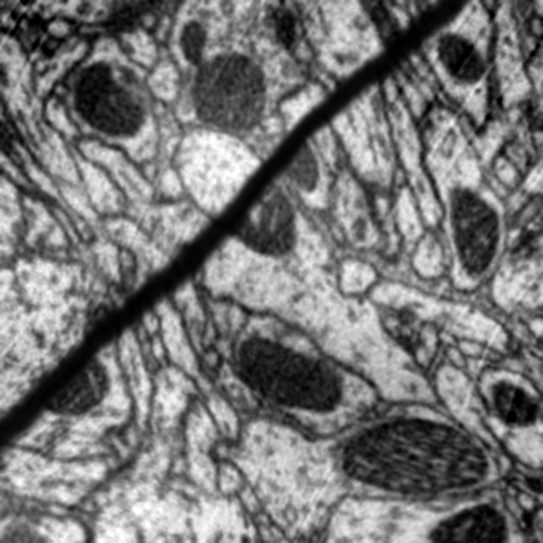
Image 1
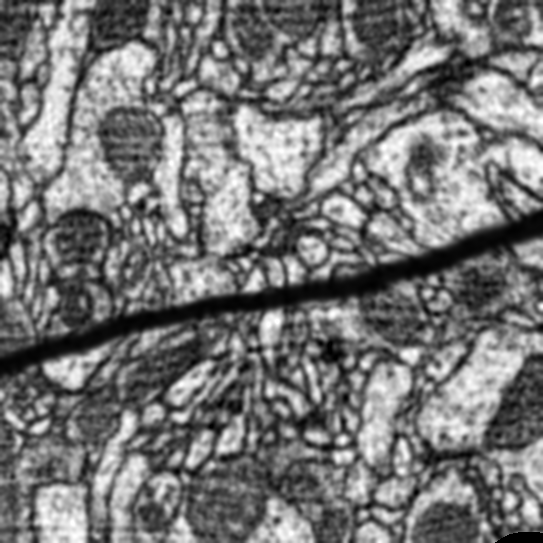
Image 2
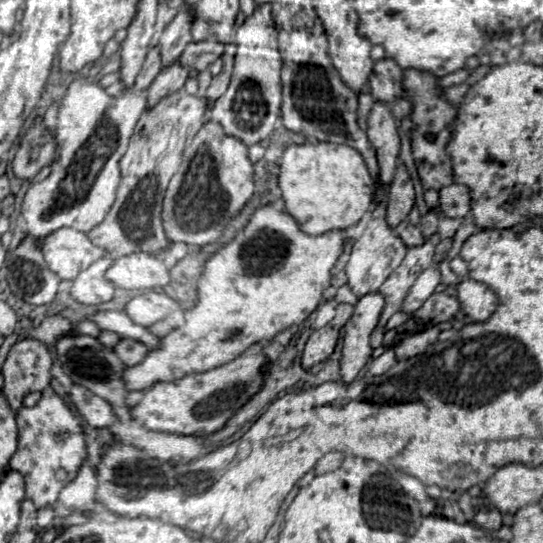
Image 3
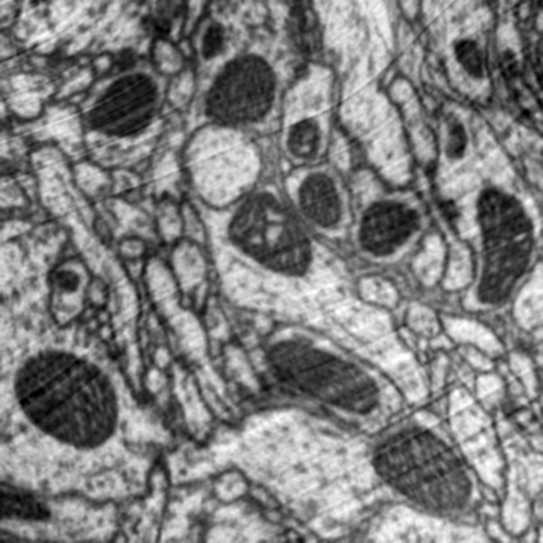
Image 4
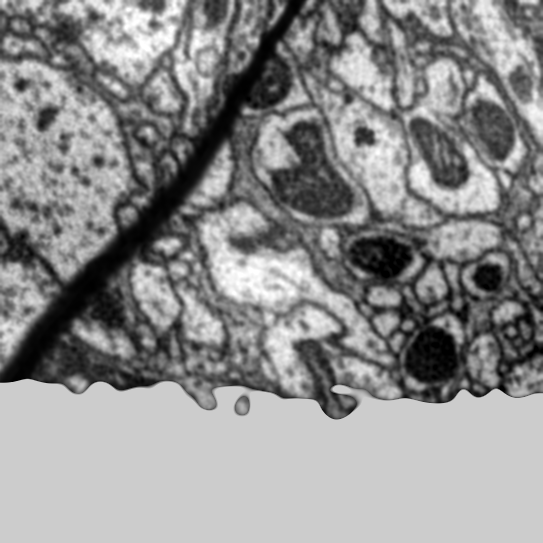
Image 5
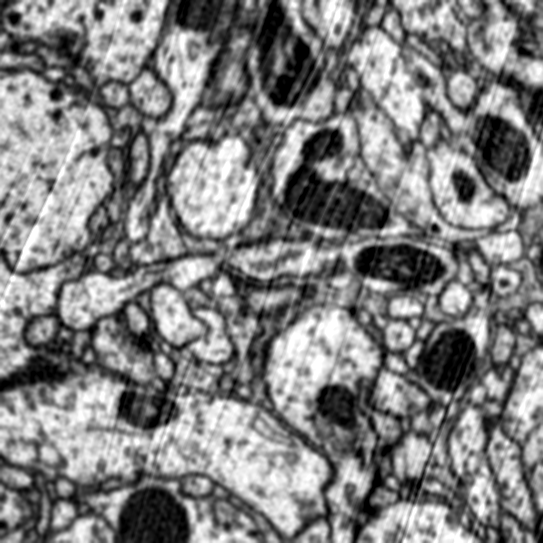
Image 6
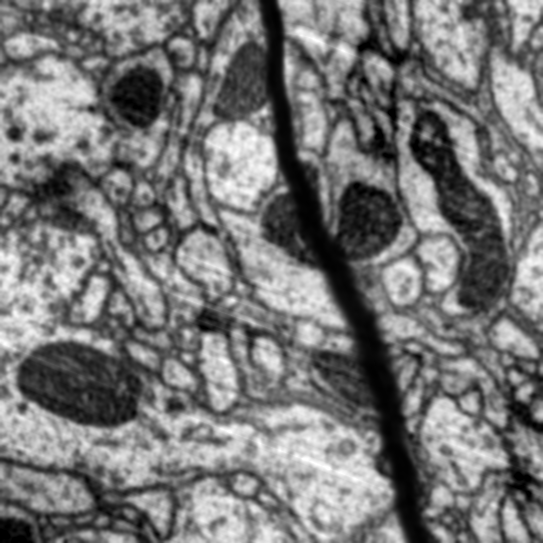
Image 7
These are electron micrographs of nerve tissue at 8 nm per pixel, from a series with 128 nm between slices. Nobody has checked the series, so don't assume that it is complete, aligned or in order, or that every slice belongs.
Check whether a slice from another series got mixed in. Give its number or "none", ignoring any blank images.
2

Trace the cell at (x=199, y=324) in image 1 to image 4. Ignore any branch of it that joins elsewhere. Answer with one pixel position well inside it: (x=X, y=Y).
(x=186, y=257)

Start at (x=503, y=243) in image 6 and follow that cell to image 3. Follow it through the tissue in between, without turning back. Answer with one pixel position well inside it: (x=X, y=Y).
(x=69, y=252)

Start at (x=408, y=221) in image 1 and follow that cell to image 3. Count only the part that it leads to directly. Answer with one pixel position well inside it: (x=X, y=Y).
(x=90, y=288)

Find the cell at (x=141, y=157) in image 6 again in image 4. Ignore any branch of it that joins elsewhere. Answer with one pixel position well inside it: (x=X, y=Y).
(x=171, y=226)

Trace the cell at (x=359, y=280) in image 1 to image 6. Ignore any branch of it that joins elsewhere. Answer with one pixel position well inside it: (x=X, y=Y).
(x=403, y=307)

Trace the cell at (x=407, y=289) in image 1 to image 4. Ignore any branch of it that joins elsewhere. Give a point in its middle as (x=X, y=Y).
(x=461, y=330)

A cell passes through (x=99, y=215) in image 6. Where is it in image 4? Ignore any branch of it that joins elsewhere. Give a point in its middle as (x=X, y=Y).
(x=92, y=179)

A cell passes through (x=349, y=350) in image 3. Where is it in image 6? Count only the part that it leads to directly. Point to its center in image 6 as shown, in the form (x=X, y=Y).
(x=172, y=317)

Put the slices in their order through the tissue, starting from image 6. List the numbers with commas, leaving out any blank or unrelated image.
6, 5, 3, 7, 4, 1

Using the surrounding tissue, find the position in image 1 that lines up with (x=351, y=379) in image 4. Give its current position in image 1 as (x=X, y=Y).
(x=320, y=380)

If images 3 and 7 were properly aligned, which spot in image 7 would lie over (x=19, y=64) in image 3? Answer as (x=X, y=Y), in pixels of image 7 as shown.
(x=509, y=64)

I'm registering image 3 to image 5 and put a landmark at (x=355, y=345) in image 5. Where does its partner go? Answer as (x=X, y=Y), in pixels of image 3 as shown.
(x=193, y=364)

